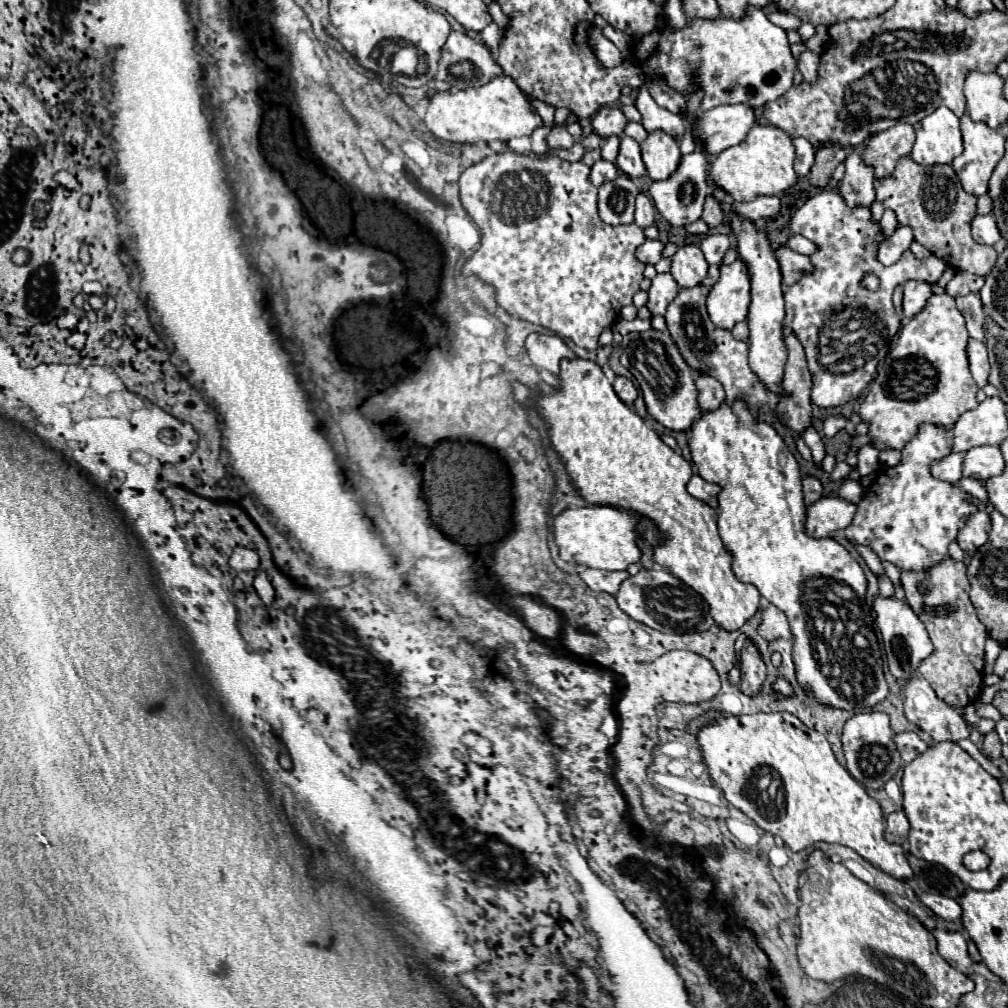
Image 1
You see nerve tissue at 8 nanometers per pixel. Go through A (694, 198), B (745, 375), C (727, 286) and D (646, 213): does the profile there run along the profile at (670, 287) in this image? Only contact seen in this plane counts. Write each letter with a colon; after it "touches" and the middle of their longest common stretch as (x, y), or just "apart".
A: apart
B: touches (671, 301)
C: apart
D: apart

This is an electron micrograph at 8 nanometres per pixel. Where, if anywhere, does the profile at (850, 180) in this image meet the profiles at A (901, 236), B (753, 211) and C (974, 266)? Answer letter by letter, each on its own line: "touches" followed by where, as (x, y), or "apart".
A: apart
B: apart
C: touches (874, 189)

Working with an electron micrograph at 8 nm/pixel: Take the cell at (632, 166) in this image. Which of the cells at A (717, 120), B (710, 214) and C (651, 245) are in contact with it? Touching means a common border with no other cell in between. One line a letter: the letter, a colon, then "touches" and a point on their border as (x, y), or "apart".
A: apart
B: apart
C: apart

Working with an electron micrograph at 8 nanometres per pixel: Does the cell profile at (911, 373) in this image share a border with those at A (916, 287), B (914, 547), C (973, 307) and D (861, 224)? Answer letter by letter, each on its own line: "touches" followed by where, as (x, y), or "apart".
A: touches (921, 309)
B: touches (919, 425)
C: touches (963, 316)
D: touches (876, 373)

